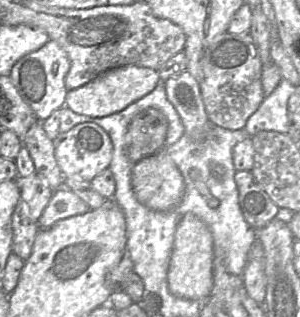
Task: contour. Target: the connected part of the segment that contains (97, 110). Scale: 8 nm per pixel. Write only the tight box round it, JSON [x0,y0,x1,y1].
[65,65,161,118]

